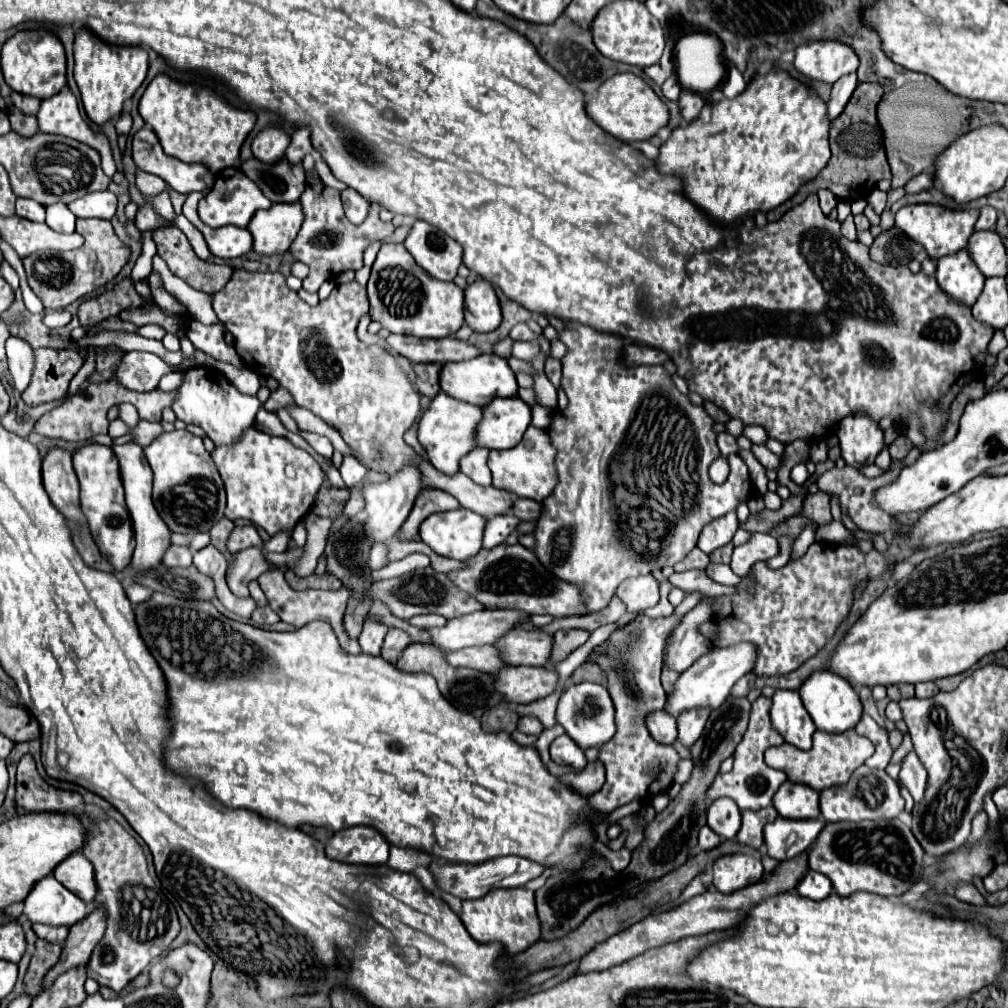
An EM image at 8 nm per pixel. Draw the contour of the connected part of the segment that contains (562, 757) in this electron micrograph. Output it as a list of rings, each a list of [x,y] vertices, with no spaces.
[[[567,734],[551,742],[551,760],[557,762],[559,766],[571,766],[575,770],[583,770],[583,766],[587,764],[583,750],[579,750],[579,746],[571,742]]]

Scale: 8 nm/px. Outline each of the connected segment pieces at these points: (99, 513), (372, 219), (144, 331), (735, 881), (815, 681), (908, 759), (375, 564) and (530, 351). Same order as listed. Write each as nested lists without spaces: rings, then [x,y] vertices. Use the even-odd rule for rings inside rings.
[[[85,444],[73,452],[73,468],[81,484],[81,510],[87,518],[91,536],[101,552],[117,572],[121,572],[133,556],[133,526],[123,498],[123,486],[119,478],[119,464],[109,446]]]
[[[315,172],[307,180],[307,188],[301,194],[299,202],[303,206],[305,220],[303,220],[303,226],[301,226],[297,238],[293,240],[289,252],[295,256],[295,260],[309,266],[309,276],[303,280],[303,288],[307,292],[317,292],[319,286],[327,278],[333,278],[333,276],[337,276],[345,270],[363,268],[365,248],[375,240],[385,240],[395,230],[395,226],[391,222],[381,222],[379,220],[377,206],[371,206],[371,212],[369,212],[369,216],[363,224],[359,224],[359,226],[351,224],[343,214],[343,204],[341,204],[339,192],[325,186]],[[329,272],[331,272],[331,276],[329,276]]]
[[[147,324],[147,326],[137,328],[137,334],[145,336],[145,338],[157,338],[157,340],[161,340],[165,336],[165,330],[161,326],[157,326],[157,324]]]
[[[749,854],[721,856],[713,862],[713,886],[719,892],[731,894],[747,884],[763,878],[763,864]]]
[[[817,670],[815,674],[811,674],[809,680],[805,680],[803,686],[799,688],[799,694],[801,694],[801,700],[807,708],[807,712],[811,714],[817,730],[841,734],[841,732],[853,730],[855,724],[863,716],[863,706],[861,706],[859,694],[849,686],[847,680],[843,680],[837,674],[831,674],[827,670]]]
[[[913,750],[903,758],[901,772],[899,772],[899,782],[911,792],[911,796],[913,796],[915,802],[921,802],[925,786],[927,786],[927,770],[917,760],[917,756],[915,756]]]
[[[383,544],[383,546],[373,546],[373,548],[371,548],[371,554],[369,554],[369,560],[367,560],[369,568],[371,570],[383,568],[383,566],[387,564],[385,554],[387,554],[387,546],[385,546],[385,544]]]
[[[513,342],[513,356],[519,360],[531,360],[539,352],[537,342]]]

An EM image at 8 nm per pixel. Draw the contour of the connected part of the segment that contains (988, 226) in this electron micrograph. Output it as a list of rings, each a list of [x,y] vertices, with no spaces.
[[[985,206],[979,214],[979,220],[975,224],[975,230],[993,230],[995,228],[995,222],[997,222],[997,212],[995,208],[989,208]]]

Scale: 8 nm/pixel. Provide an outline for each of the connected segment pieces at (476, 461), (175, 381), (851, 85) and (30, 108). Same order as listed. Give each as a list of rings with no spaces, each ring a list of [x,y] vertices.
[[[475,448],[467,456],[463,456],[463,460],[459,462],[459,470],[467,474],[475,484],[481,484],[481,486],[491,484],[491,472],[487,468],[487,454],[489,454],[487,448]]]
[[[169,372],[167,376],[163,376],[159,380],[157,388],[163,390],[163,392],[171,392],[171,390],[175,390],[181,384],[181,378],[183,378],[183,372]]]
[[[855,72],[843,76],[841,80],[837,80],[833,84],[833,90],[831,90],[831,96],[829,96],[829,102],[827,102],[829,122],[835,120],[843,112],[843,108],[849,102],[849,98],[851,98],[851,94],[853,94],[855,88],[857,88],[857,74]]]
[[[17,92],[11,94],[11,102],[13,102],[15,108],[23,110],[23,112],[29,114],[29,116],[35,116],[37,110],[39,110],[39,104],[41,104],[41,100],[31,98],[31,96],[23,96],[23,94],[17,94]]]

